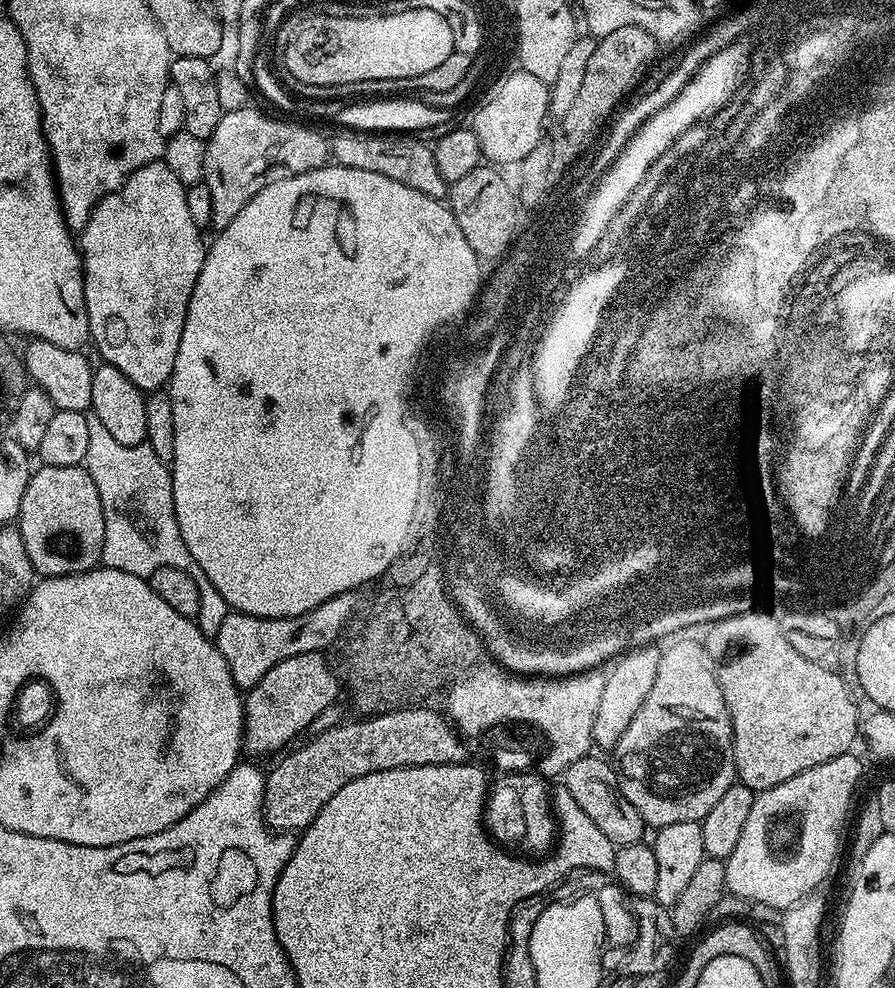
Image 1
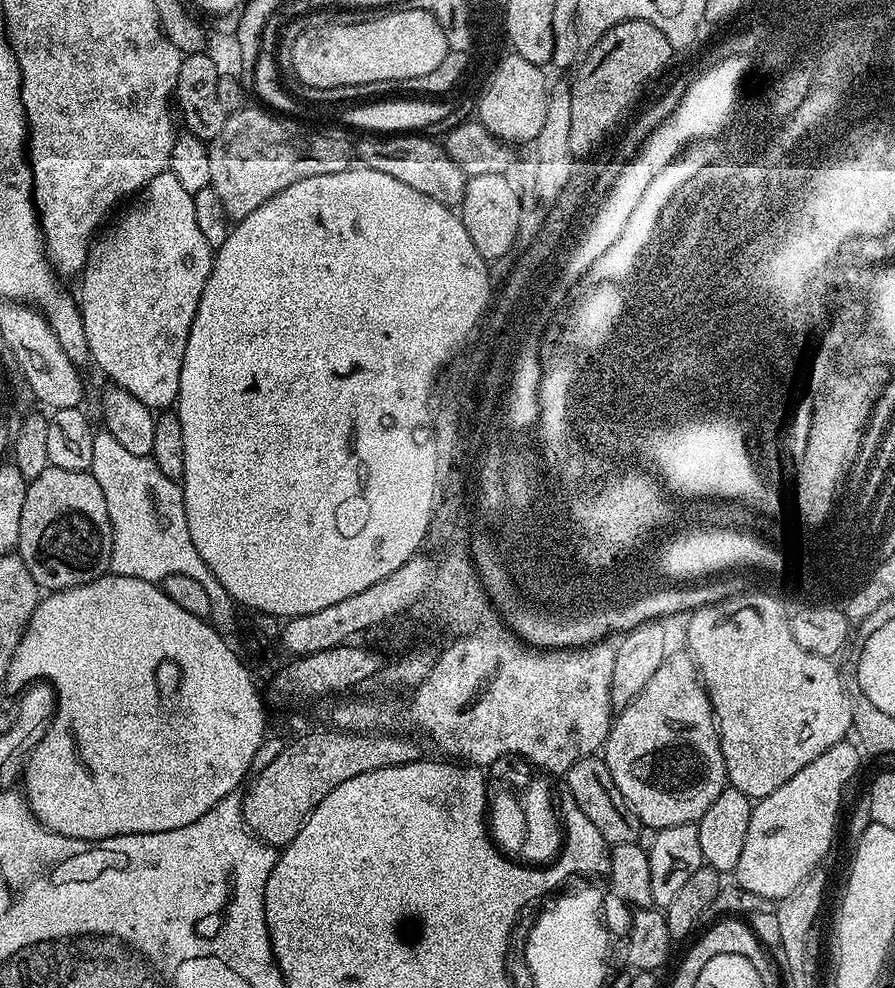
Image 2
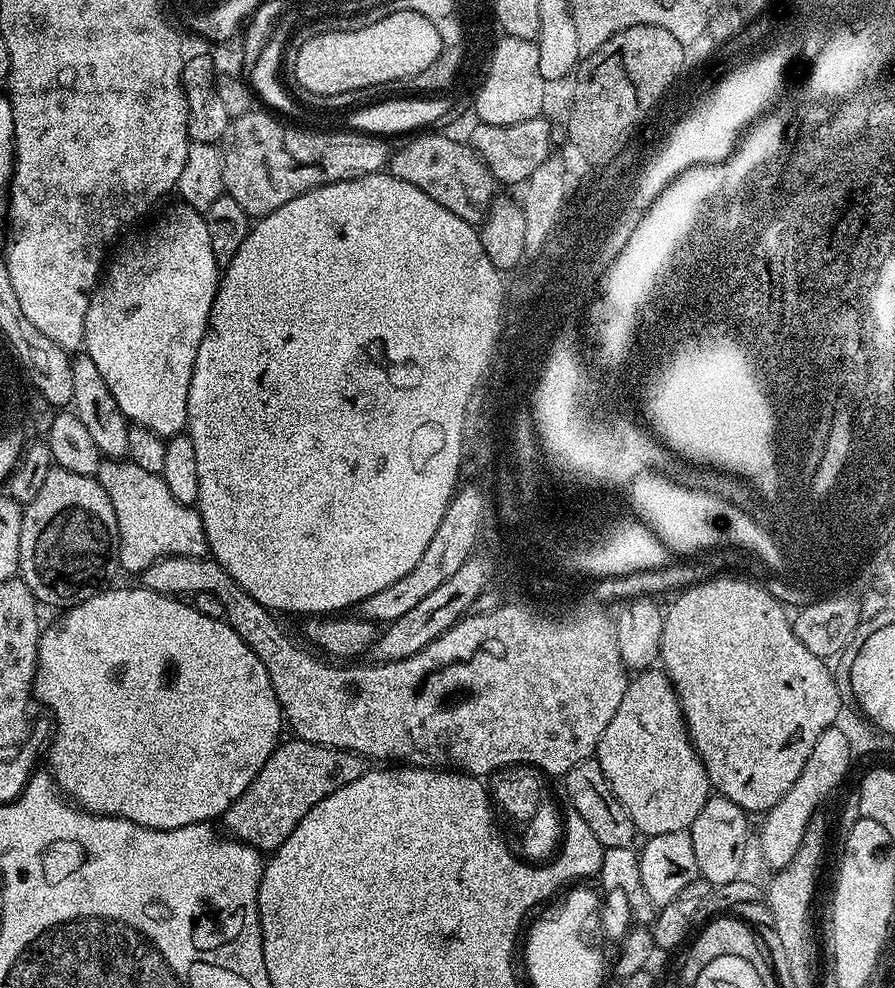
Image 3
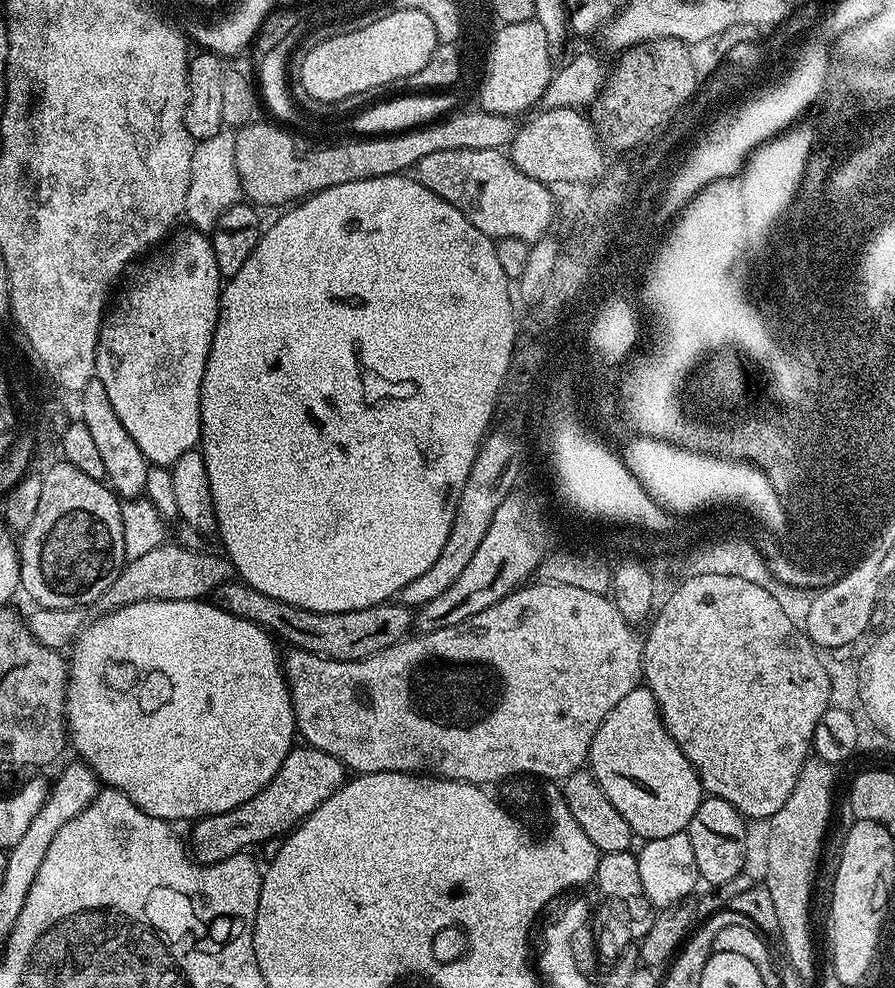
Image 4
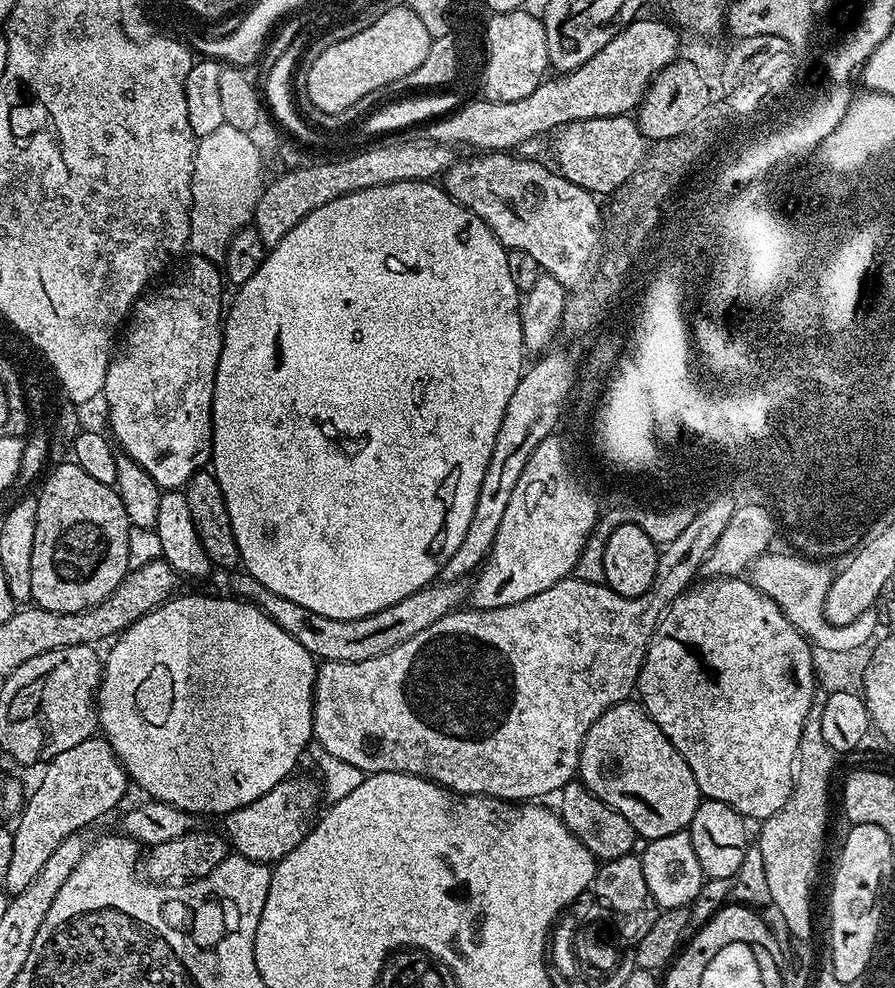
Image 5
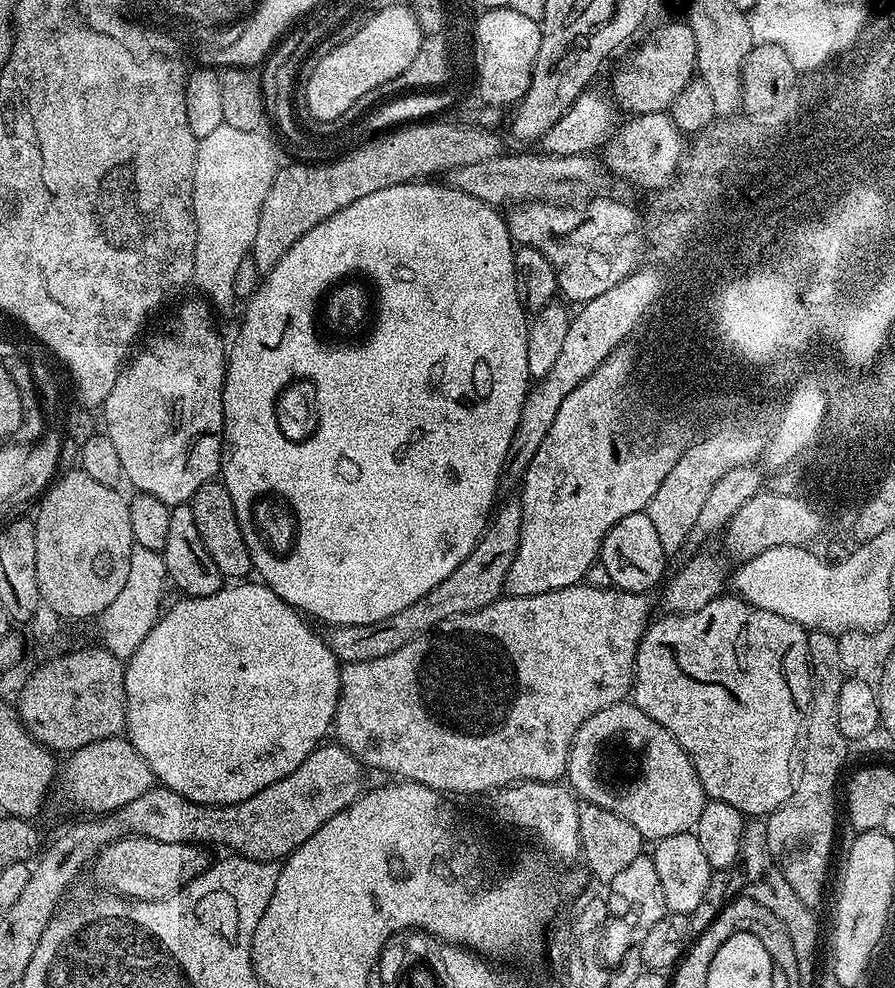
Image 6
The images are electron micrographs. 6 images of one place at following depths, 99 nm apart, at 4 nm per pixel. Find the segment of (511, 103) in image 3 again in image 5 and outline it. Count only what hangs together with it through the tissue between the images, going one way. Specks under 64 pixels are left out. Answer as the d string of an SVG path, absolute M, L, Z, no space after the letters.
M523 10L498 13L487 21L483 34L484 45L490 51L488 85L482 88L483 99L494 102L518 102L518 98L526 98L526 94L534 94L534 90L538 90L538 86L546 78L547 72L544 71L549 71L550 68L543 19Z

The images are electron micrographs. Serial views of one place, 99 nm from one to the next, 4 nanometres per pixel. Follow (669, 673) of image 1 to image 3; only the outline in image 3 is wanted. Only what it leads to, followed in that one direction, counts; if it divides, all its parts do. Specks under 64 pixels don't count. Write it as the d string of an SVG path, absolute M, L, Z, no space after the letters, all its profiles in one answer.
M656 666L629 679L626 694L622 694L622 702L598 742L594 759L602 766L602 774L606 774L618 802L626 806L637 833L645 837L691 829L710 795L708 775L688 734L676 688Z

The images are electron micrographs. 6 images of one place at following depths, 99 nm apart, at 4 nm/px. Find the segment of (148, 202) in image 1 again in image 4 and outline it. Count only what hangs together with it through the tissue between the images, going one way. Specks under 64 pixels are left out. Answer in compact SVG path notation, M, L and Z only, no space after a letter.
M177 231L157 256L149 255L139 261L140 269L133 274L132 285L105 315L96 347L95 379L106 386L106 394L122 426L138 442L138 450L142 450L149 465L166 469L171 469L182 454L193 451L200 443L200 387L218 322L222 291L218 258L214 258L211 239L205 233L187 231Z

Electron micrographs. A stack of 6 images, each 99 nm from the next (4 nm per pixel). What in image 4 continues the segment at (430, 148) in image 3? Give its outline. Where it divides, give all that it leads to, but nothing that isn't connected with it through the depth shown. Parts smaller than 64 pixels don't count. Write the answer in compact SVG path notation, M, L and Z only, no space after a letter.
M501 149L494 150L437 150L426 154L418 165L418 179L425 184L438 198L450 202L470 223L478 226L482 234L493 239L506 239L513 236L519 240L535 242L549 235L548 227L557 219L556 201L553 200L549 185L534 178L526 178L518 166L514 166L511 155Z

